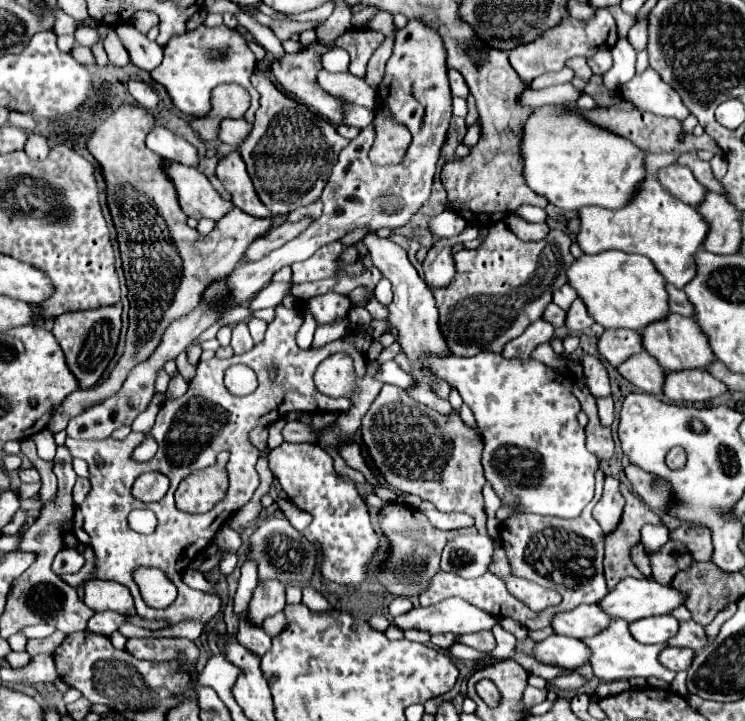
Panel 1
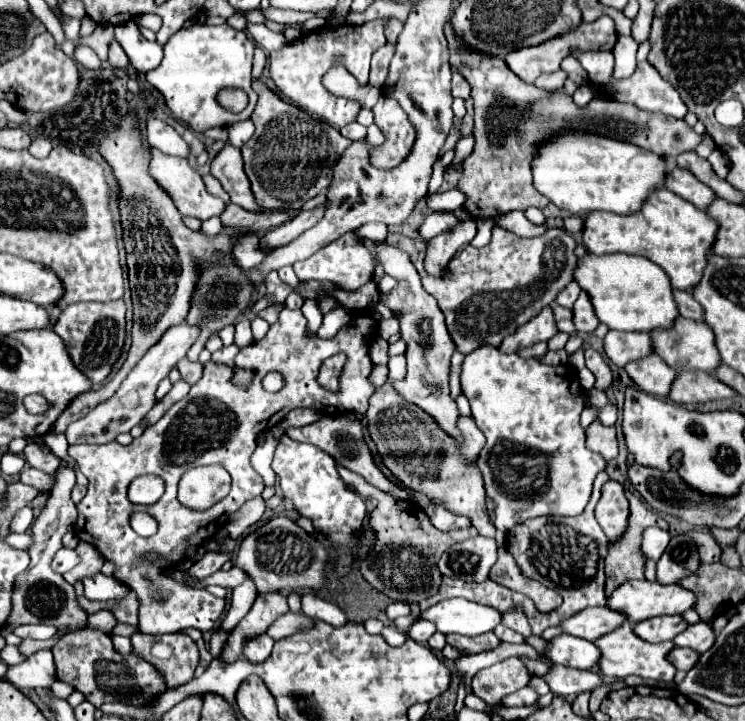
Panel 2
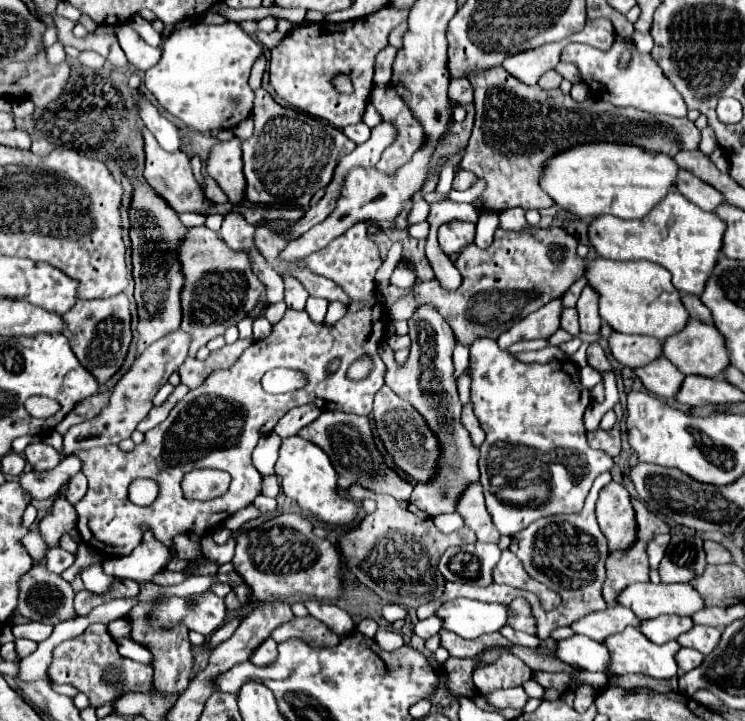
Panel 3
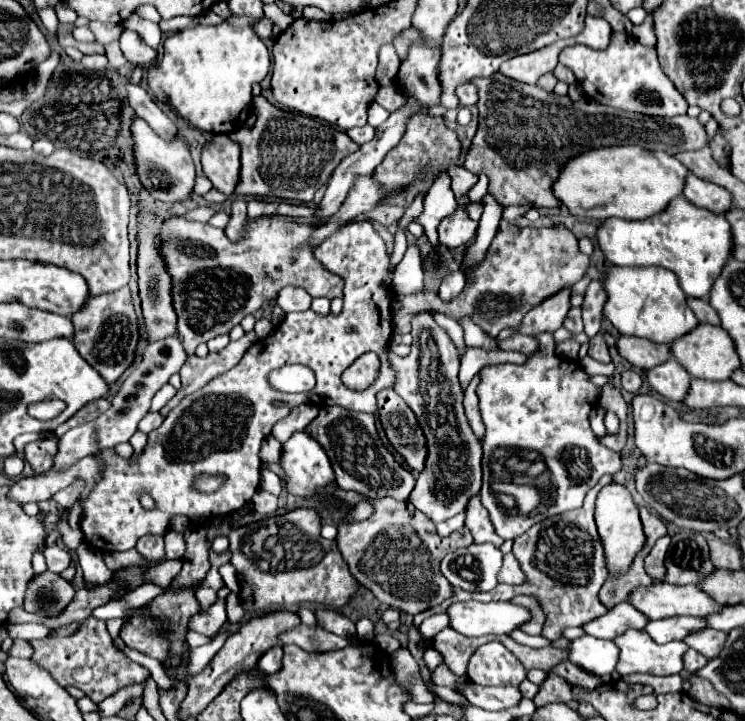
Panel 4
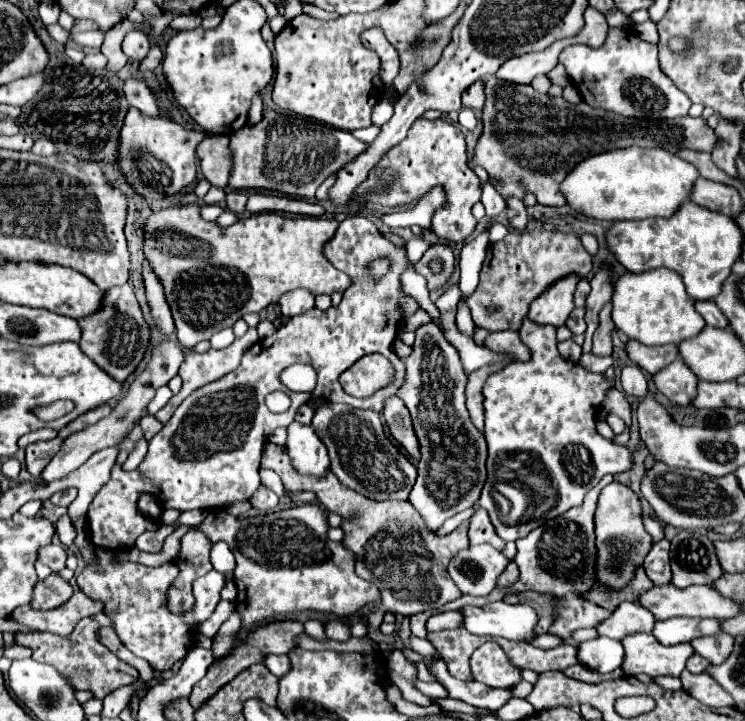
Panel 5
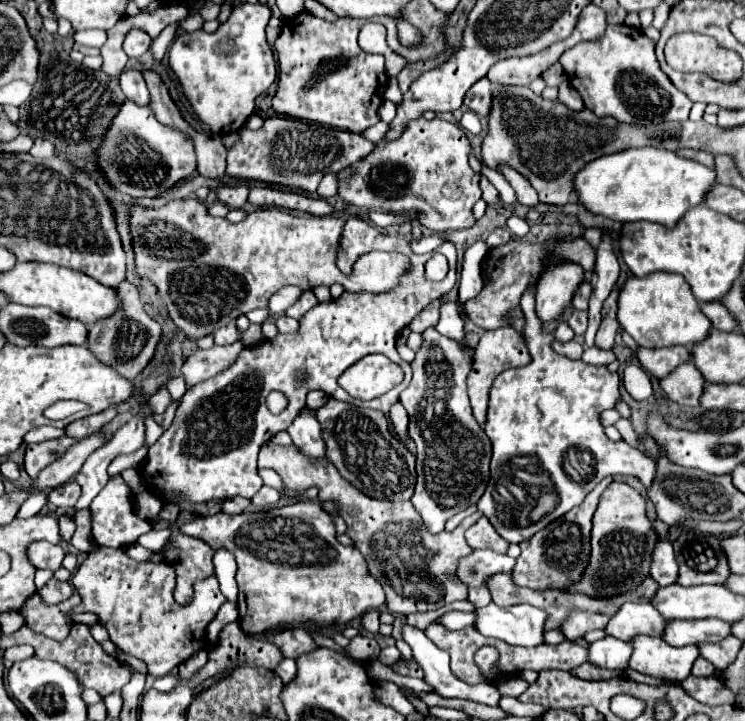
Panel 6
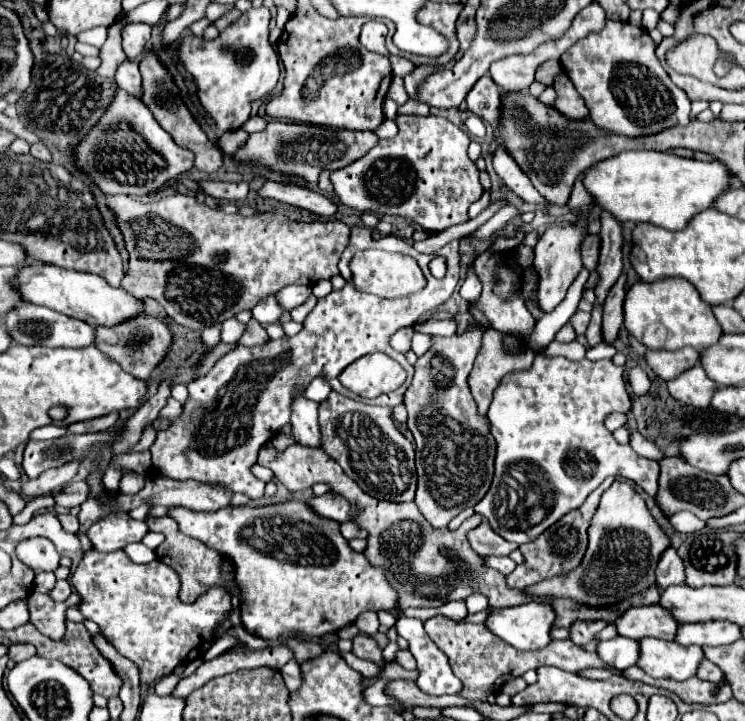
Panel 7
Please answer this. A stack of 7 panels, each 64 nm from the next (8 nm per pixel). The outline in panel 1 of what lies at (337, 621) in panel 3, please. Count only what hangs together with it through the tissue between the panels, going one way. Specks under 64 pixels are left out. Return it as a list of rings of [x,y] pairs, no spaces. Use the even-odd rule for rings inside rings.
[[[304,586],[304,590],[302,590],[302,604],[304,606],[308,606],[308,610],[312,610],[312,612],[332,612],[334,608],[328,604],[328,600],[320,594],[320,592],[316,592],[312,586]]]

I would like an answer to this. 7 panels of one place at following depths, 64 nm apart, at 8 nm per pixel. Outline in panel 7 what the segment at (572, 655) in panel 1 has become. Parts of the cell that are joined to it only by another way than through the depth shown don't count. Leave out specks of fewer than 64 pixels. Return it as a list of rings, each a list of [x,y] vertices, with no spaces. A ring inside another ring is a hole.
[[[616,636],[608,642],[598,642],[598,656],[612,668],[626,670],[638,662],[640,642],[626,636]]]

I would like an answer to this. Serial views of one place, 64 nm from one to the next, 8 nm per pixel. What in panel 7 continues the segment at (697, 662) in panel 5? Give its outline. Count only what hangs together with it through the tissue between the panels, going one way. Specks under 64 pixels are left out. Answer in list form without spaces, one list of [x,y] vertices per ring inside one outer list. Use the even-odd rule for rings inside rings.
[[[704,660],[704,662],[700,664],[698,676],[700,676],[702,680],[710,680],[710,682],[714,682],[714,684],[720,684],[720,682],[724,680],[724,678],[722,678],[722,670],[720,670],[716,664],[712,664],[710,660]]]

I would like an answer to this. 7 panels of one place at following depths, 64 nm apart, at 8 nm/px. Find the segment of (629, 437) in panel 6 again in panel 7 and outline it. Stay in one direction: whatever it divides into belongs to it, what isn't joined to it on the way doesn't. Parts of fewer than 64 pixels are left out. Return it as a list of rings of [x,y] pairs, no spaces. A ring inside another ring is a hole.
[[[632,432],[632,440],[630,440],[630,446],[640,454],[640,456],[646,456],[646,458],[654,458],[654,460],[662,460],[664,458],[664,452],[650,440],[646,440],[640,432]]]

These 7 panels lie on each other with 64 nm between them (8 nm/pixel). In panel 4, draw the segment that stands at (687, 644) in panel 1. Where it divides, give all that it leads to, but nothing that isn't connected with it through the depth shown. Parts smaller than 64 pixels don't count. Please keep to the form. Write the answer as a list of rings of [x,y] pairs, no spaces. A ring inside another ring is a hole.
[[[706,628],[706,632],[694,632],[694,636],[686,636],[686,644],[690,648],[694,648],[696,652],[700,652],[702,656],[706,656],[708,660],[718,658],[724,644],[728,640],[726,632],[714,630],[714,628]]]

